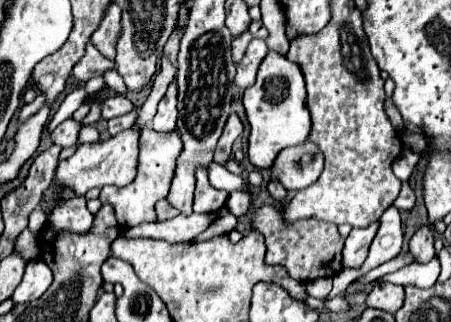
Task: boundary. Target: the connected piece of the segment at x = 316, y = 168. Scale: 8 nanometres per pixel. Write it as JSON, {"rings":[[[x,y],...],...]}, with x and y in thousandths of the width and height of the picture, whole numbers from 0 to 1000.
{"rings":[[[667,444],[627,463],[605,500],[596,537],[605,562],[619,562],[636,593],[663,593],[694,575],[716,531],[716,481],[698,444]]]}

